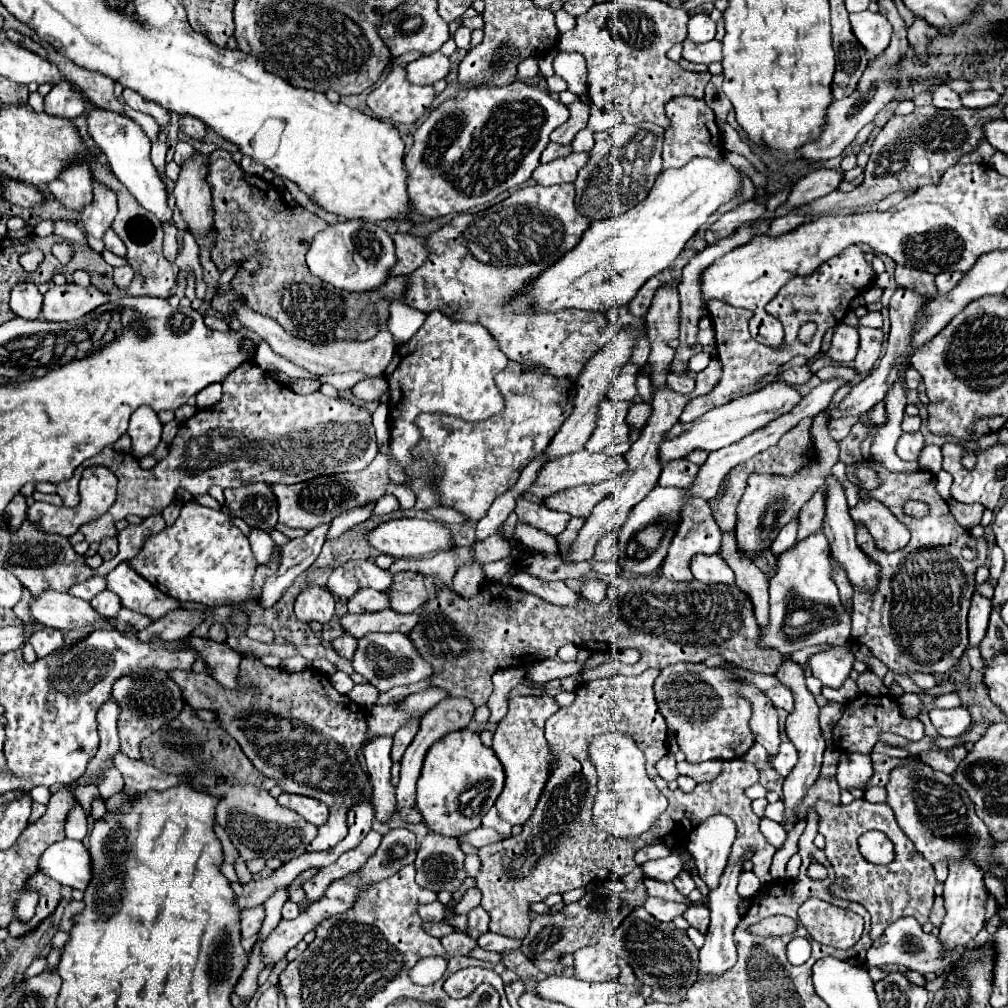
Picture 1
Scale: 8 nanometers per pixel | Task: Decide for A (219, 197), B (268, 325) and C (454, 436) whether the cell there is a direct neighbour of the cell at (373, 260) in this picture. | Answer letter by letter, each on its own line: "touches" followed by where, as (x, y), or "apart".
A: touches (331, 283)
B: apart
C: apart

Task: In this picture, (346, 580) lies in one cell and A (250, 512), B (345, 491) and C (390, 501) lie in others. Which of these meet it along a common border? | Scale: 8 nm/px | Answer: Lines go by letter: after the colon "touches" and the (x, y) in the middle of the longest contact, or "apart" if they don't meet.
A: apart
B: apart
C: apart

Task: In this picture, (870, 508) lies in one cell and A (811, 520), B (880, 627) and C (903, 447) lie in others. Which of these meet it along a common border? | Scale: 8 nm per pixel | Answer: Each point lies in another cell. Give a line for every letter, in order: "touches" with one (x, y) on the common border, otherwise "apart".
A: apart
B: touches (895, 516)
C: apart

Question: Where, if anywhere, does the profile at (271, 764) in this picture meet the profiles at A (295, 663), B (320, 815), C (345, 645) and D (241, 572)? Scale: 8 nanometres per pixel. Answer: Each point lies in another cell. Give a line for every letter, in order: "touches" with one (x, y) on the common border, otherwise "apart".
A: touches (294, 672)
B: touches (316, 799)
C: apart
D: apart

